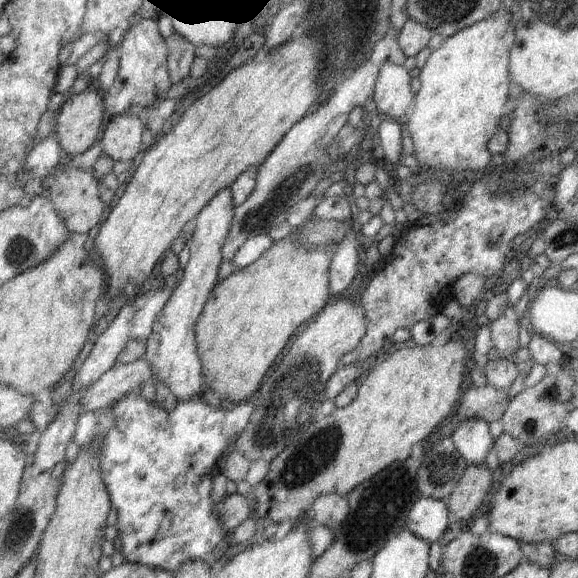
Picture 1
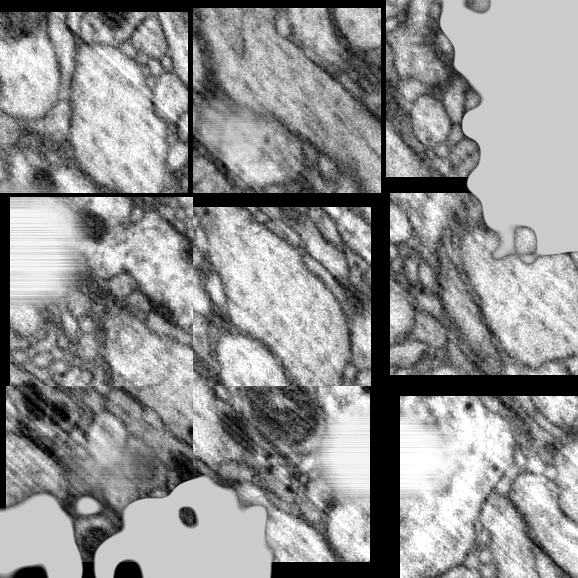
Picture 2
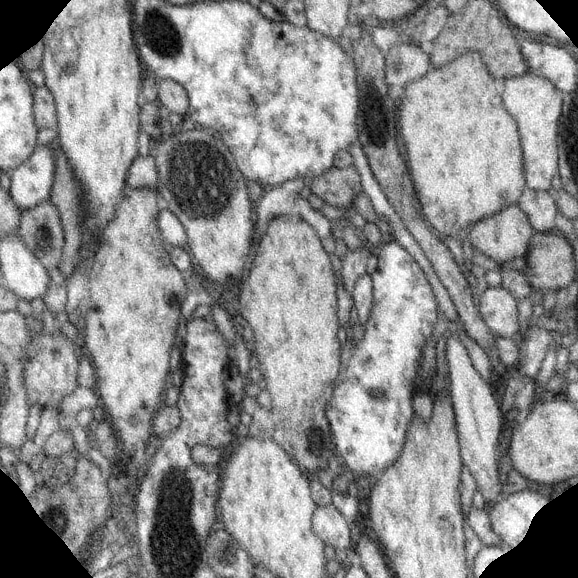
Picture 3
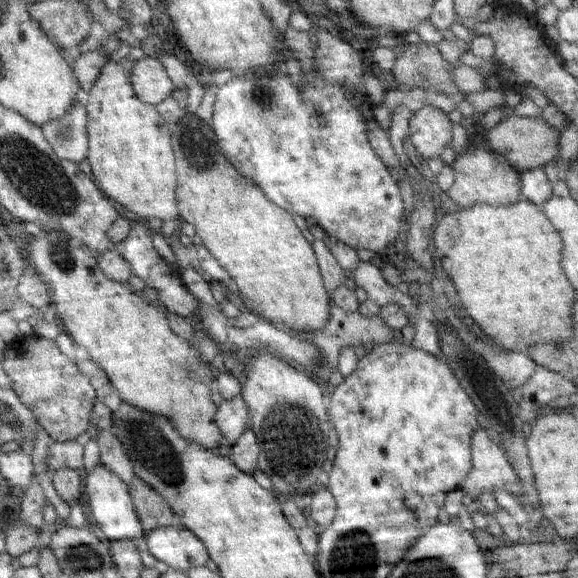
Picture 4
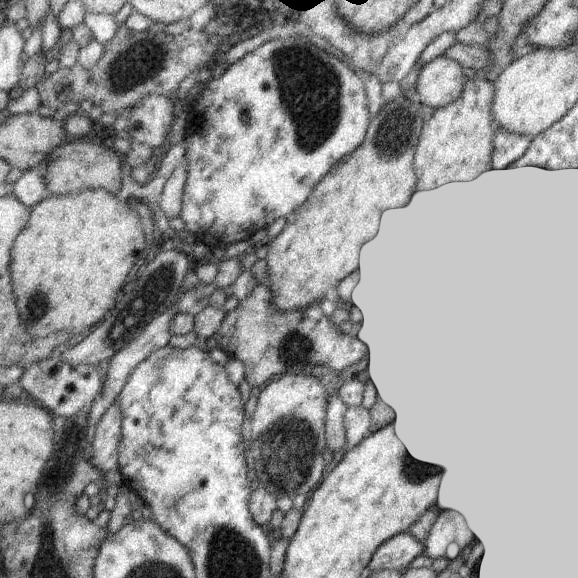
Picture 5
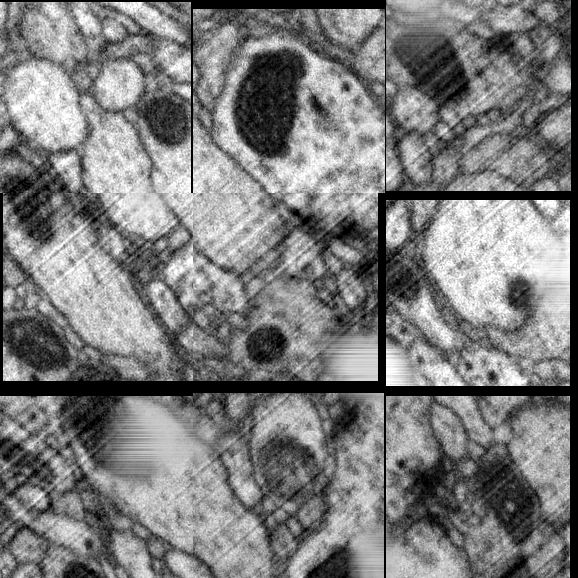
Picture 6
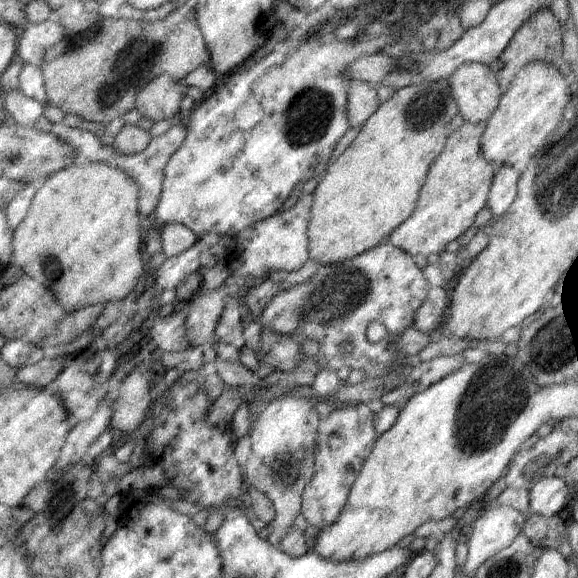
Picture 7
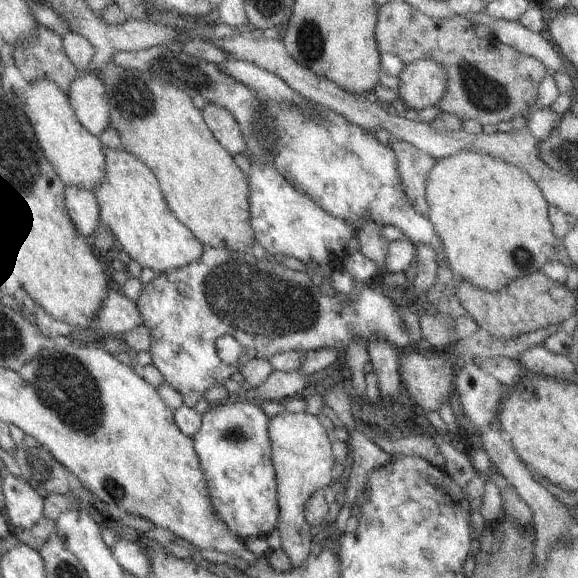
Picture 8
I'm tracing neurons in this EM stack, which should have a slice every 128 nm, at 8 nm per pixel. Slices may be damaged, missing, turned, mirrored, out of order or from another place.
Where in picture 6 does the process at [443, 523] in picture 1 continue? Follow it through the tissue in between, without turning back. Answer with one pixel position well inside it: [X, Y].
[180, 564]

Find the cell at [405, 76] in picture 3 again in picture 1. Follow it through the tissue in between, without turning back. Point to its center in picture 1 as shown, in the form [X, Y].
[7, 407]

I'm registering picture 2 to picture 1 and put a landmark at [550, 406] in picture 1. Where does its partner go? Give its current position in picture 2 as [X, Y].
[33, 390]

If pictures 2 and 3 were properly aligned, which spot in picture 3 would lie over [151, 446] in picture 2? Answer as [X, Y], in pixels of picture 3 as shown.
[66, 254]

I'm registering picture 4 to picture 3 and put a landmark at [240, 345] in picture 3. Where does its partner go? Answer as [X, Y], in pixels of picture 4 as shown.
[216, 279]

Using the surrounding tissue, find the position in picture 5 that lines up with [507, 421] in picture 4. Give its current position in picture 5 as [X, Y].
[70, 421]

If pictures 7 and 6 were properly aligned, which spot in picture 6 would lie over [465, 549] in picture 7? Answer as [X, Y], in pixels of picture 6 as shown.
[112, 559]

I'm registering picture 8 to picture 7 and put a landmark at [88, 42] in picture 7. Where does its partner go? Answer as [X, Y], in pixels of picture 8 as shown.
[489, 42]

